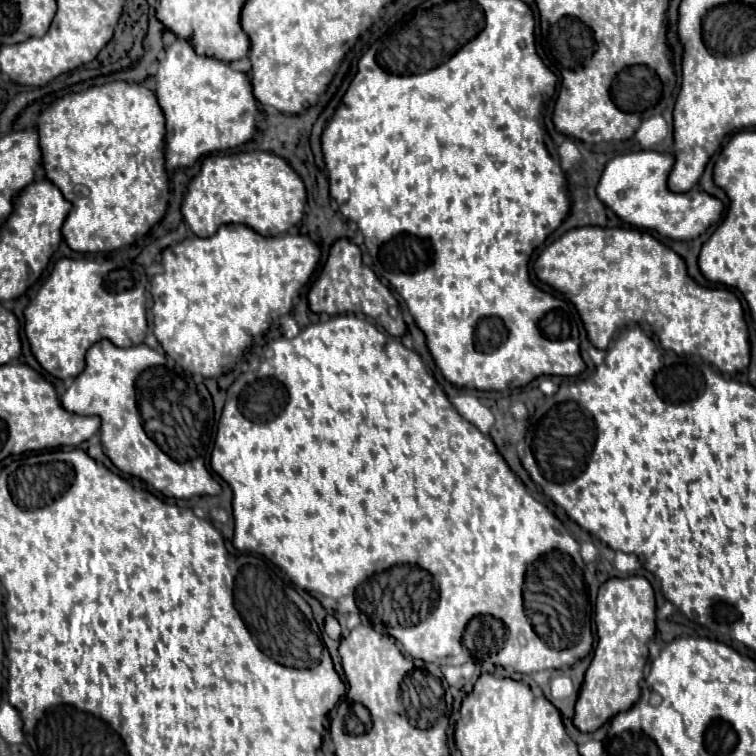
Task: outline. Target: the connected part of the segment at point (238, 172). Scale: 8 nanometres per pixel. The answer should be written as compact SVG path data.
M229 152L205 157L201 174L187 188L181 214L201 238L215 234L221 224L245 224L263 236L277 236L301 220L305 200L303 180L283 158L271 152Z

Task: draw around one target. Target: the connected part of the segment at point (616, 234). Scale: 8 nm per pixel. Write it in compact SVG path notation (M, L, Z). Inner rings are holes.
M585 226L585 228L573 228L569 232L565 232L561 238L557 238L553 244L549 244L535 260L533 264L533 270L535 270L535 276L545 282L547 286L555 288L557 292L561 292L567 300L571 300L571 304L577 308L579 312L579 318L585 326L585 332L587 332L587 338L589 342L599 348L599 350L607 350L610 342L613 340L616 331L621 327L634 320L643 320L648 322L649 330L651 334L657 336L659 344L665 348L665 350L673 350L675 354L689 354L689 356L701 356L707 364L713 364L721 374L731 374L731 372L739 372L743 368L749 366L749 334L747 334L747 324L745 324L745 318L743 318L743 308L741 308L741 302L739 298L727 290L727 288L703 288L699 284L695 284L689 276L687 276L687 270L685 270L685 262L681 256L677 256L673 250L669 250L667 246L663 246L657 238L653 238L647 230L637 230L637 228L597 228L597 226Z

